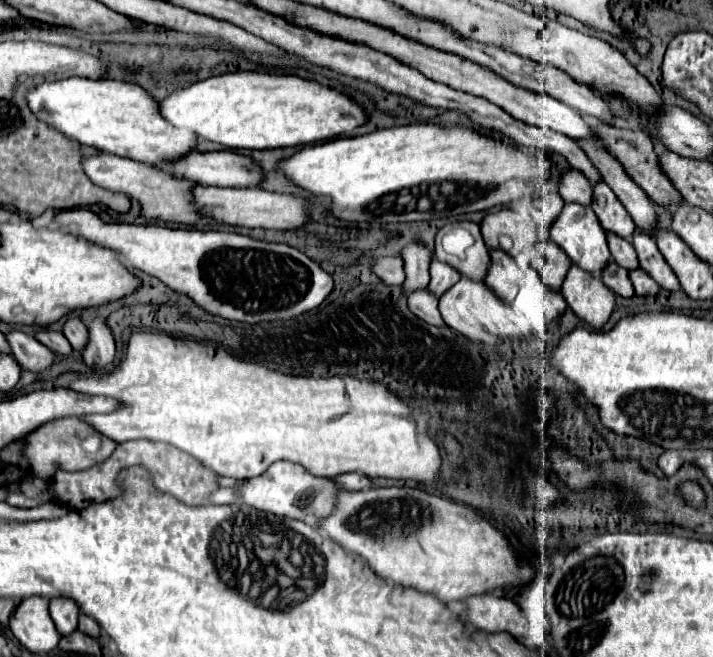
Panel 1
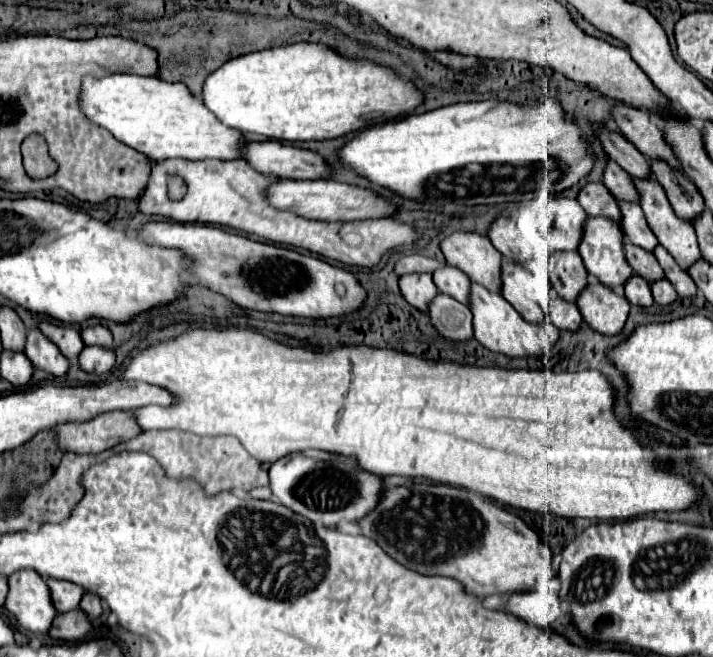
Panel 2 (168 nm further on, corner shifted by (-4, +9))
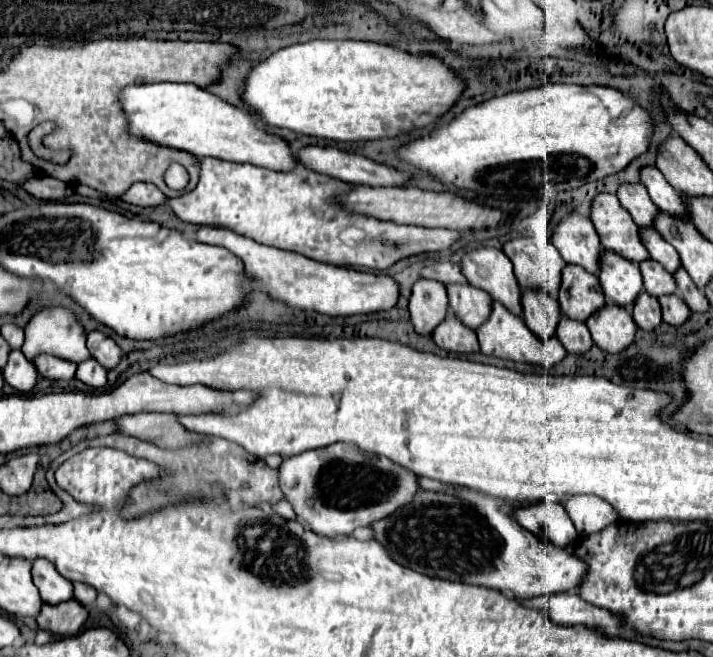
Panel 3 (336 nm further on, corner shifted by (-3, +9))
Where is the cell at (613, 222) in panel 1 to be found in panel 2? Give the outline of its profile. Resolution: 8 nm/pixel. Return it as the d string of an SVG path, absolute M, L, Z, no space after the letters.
M617 201L617 207L621 211L621 231L625 235L625 241L633 243L633 245L639 245L647 251L653 251L653 247L657 245L657 239L653 235L653 231L649 229L649 225L645 223L645 217L643 217L643 211L637 203L631 203L631 201Z

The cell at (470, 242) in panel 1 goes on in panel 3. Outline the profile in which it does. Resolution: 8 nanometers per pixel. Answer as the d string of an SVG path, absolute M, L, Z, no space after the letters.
M490 247L474 249L464 255L460 267L470 285L484 289L494 301L504 303L504 307L514 315L522 315L522 289L514 277L510 259L502 251Z

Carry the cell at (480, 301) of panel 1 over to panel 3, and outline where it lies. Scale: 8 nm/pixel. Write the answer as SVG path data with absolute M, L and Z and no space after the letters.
M494 303L492 307L492 315L490 319L476 331L478 341L480 341L480 349L484 355L494 355L498 359L508 359L514 363L538 363L544 367L554 367L556 363L560 363L560 359L564 359L566 351L562 347L562 343L554 337L550 341L542 341L540 337L536 337L522 321L522 317L512 315L504 305Z

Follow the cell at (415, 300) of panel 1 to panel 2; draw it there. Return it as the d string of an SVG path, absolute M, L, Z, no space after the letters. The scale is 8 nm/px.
M439 293L431 299L429 317L431 317L431 323L437 327L437 331L447 339L465 341L473 337L469 307L451 299L449 295Z

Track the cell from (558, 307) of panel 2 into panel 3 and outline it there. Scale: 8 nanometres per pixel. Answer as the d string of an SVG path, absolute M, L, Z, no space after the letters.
M568 317L560 319L556 337L564 345L564 349L568 353L574 353L574 355L590 351L590 347L594 345L586 323L580 323L580 321L574 321L574 319L568 319Z

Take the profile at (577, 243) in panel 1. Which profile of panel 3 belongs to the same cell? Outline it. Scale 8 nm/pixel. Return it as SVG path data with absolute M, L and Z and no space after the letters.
M604 251L598 277L606 299L618 307L634 305L642 293L642 275L638 263L630 263L612 251Z

